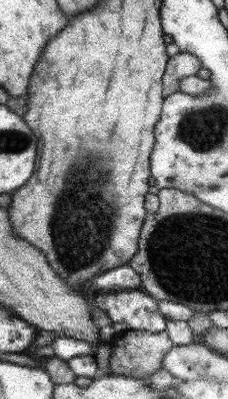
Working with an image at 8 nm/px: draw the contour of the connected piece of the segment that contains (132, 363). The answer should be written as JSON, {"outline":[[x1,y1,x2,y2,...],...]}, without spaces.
{"outline":[[126,330,107,333,112,344,110,374,144,379,162,368,167,352,175,346,166,331]]}

